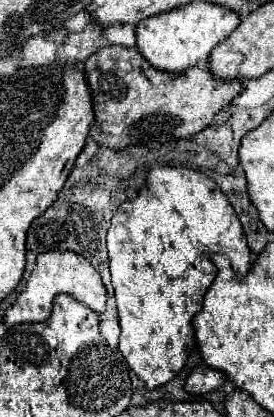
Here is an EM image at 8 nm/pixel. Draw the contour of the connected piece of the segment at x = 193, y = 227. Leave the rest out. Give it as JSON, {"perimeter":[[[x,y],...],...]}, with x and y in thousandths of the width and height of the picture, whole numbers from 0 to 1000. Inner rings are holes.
{"perimeter":[[[566,400],[500,477],[456,482],[420,506],[412,535],[391,554],[391,602],[442,779],[434,842],[493,899],[529,914],[536,933],[573,933],[668,885],[690,847],[719,827],[697,770],[741,727],[748,698],[792,664],[792,640],[770,626],[770,612],[836,612],[843,640],[872,659],[901,659],[916,645],[909,592],[880,530],[792,439],[748,415],[675,400]]]}

